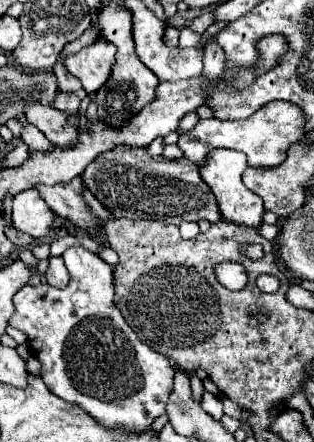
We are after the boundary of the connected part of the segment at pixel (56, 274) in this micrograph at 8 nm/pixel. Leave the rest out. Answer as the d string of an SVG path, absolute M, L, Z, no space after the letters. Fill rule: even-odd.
M63 257L49 259L49 269L47 269L45 277L47 277L47 283L51 287L57 287L57 289L63 289L69 283L69 273L67 273L67 267L63 263Z

